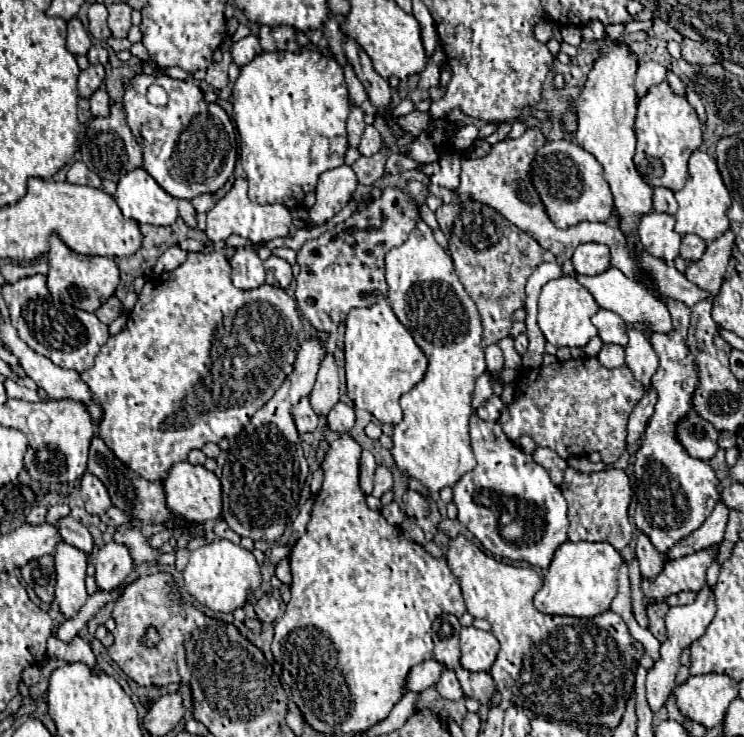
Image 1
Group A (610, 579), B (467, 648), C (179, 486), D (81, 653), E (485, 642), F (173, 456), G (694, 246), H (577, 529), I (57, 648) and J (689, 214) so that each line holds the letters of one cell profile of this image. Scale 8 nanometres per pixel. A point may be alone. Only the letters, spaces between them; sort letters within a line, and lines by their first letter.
A
B E
C
D I
F
G
H
J

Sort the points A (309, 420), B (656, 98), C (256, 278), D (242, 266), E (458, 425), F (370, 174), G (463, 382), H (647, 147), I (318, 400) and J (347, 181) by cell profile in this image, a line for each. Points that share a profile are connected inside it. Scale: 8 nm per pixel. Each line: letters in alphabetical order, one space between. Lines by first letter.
A
B H
C D
E G
F
I
J

